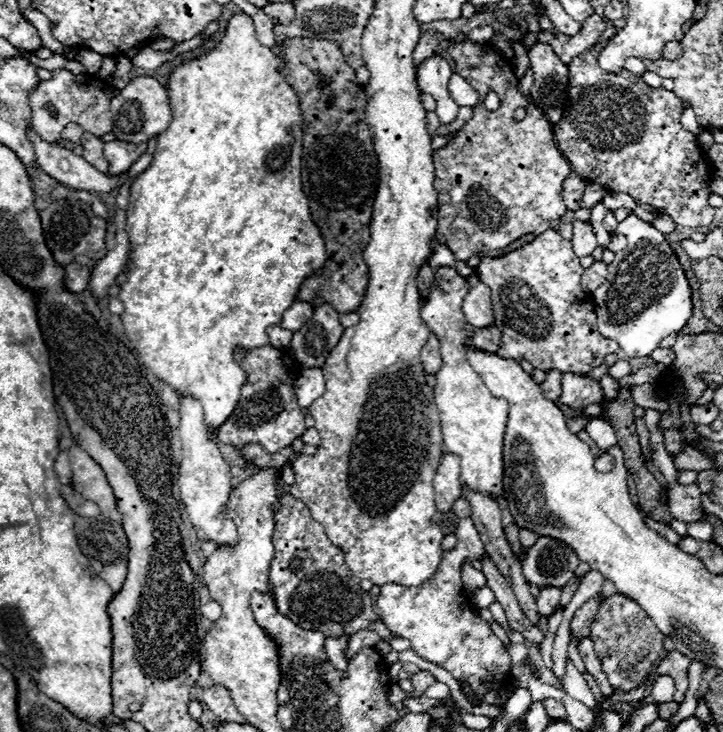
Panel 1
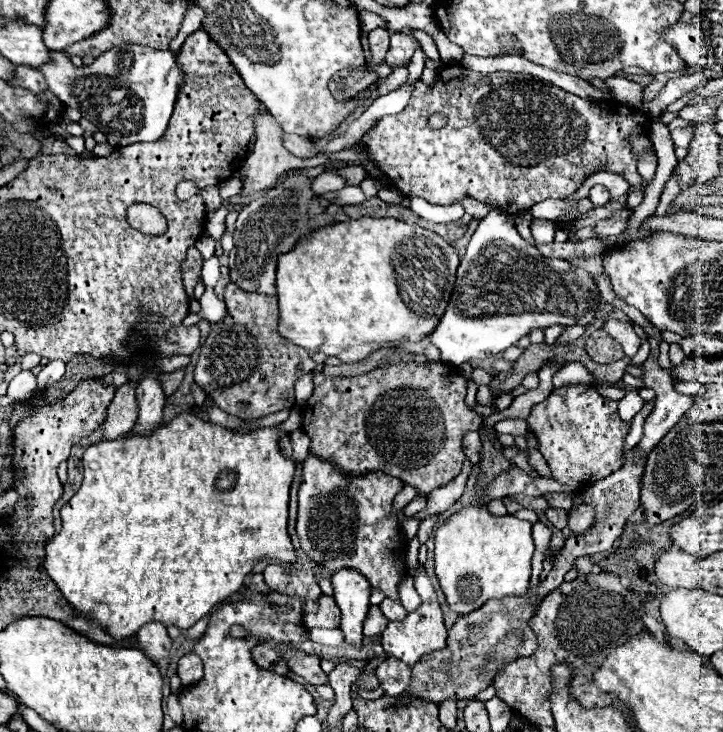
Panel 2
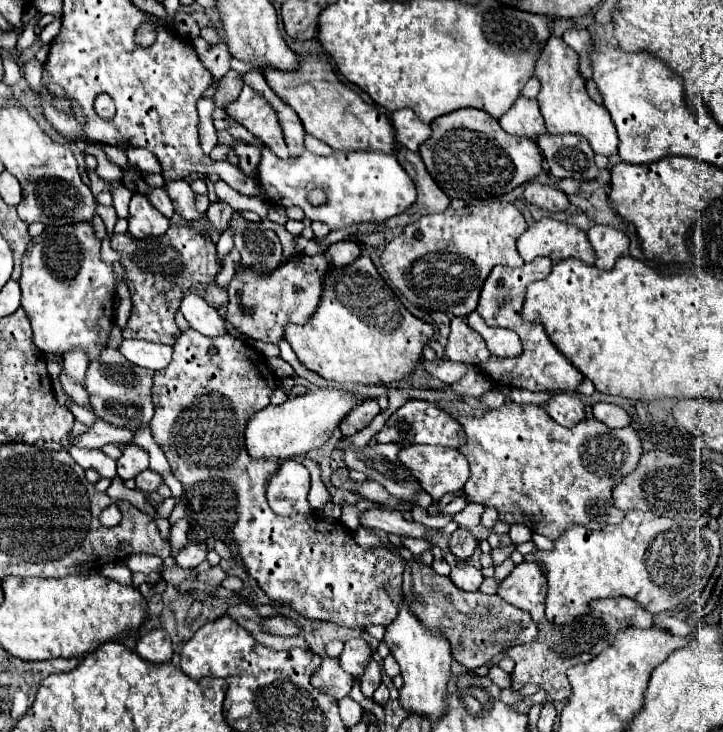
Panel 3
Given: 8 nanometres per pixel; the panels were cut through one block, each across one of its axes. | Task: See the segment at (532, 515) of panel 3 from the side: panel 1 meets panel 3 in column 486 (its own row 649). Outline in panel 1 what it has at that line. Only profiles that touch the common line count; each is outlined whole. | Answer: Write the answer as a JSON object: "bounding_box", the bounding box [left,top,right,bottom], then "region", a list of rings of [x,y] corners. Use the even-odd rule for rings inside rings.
{"bounding_box":[376,518,512,706],"region":[[[471,518],[458,522],[455,532],[458,544],[454,550],[444,552],[444,558],[438,566],[440,574],[430,582],[420,586],[396,586],[388,584],[380,588],[380,596],[376,600],[378,616],[400,638],[408,638],[412,642],[412,650],[422,658],[440,668],[446,668],[460,684],[468,682],[472,690],[470,704],[480,706],[480,700],[490,690],[500,690],[506,686],[510,678],[512,660],[504,644],[494,636],[488,622],[480,618],[478,612],[472,610],[472,604],[462,592],[462,564],[466,560],[482,560],[486,550],[480,542],[480,536],[472,524]]]}

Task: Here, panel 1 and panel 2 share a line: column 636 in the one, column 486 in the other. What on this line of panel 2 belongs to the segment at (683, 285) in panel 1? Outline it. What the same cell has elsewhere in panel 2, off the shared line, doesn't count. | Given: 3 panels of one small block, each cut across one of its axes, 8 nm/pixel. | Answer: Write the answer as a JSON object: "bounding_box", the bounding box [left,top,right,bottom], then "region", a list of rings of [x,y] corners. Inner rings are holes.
{"bounding_box":[428,208,602,366],"region":[[[496,208],[490,210],[490,214],[484,220],[480,220],[474,236],[470,238],[464,258],[460,260],[450,304],[438,328],[428,336],[428,340],[442,352],[442,362],[460,366],[462,362],[474,358],[484,360],[488,356],[500,354],[506,348],[514,346],[520,338],[528,336],[534,328],[546,330],[548,326],[554,324],[588,326],[596,318],[596,302],[600,304],[602,296],[592,276],[584,268],[574,266],[566,260],[542,256],[540,262],[540,252],[518,234],[514,220],[506,216],[508,214],[504,214],[504,210],[496,210]]]}

